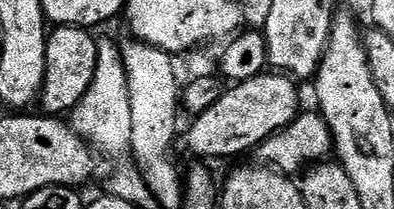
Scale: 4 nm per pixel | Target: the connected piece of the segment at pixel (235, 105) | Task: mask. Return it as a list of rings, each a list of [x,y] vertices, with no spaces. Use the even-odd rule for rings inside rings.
[[[267,71],[258,77],[247,81],[239,81],[231,84],[212,107],[208,107],[203,113],[197,114],[190,125],[190,130],[185,130],[186,149],[194,157],[238,157],[241,153],[257,150],[259,145],[265,143],[270,136],[282,129],[287,129],[294,120],[300,116],[298,109],[298,89],[295,78],[277,71]]]

